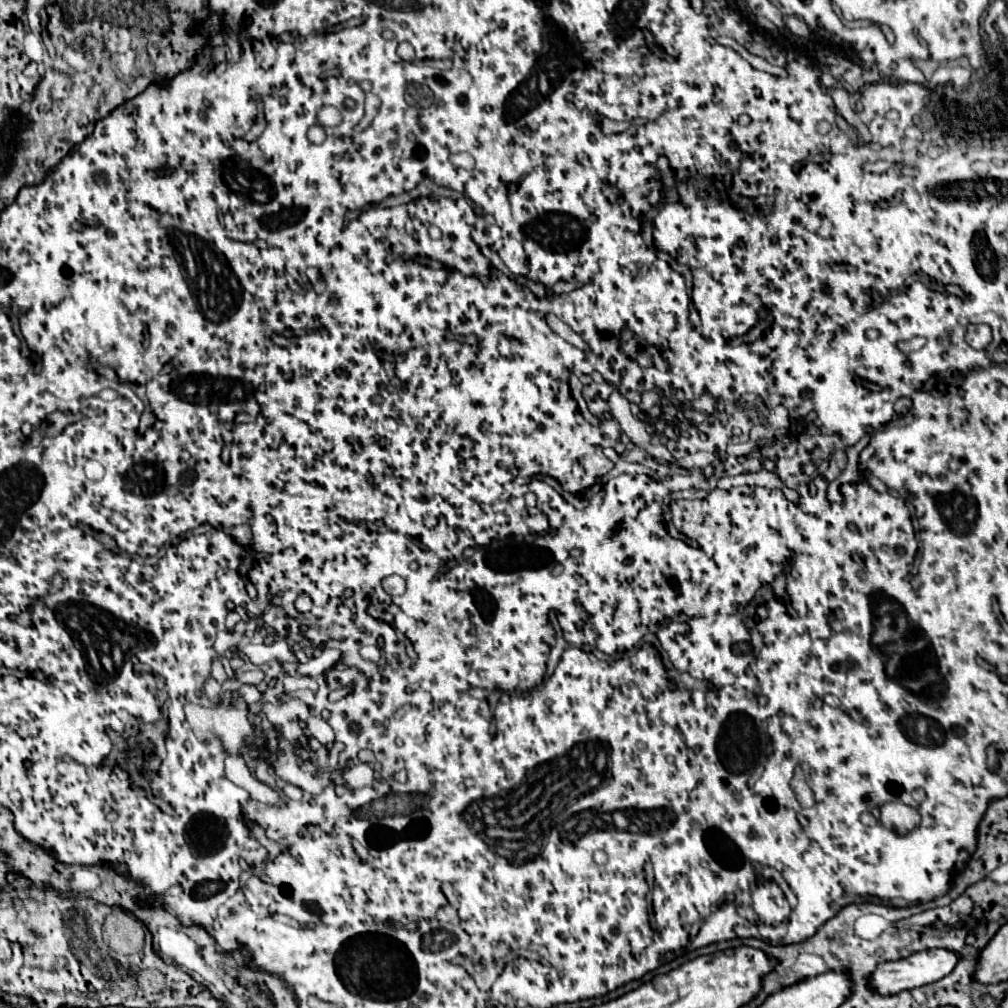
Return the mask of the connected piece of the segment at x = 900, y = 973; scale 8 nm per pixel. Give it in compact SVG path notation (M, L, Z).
M926 949L906 959L878 963L870 975L870 989L878 995L892 995L898 991L922 987L948 975L958 961L958 955L946 949Z

